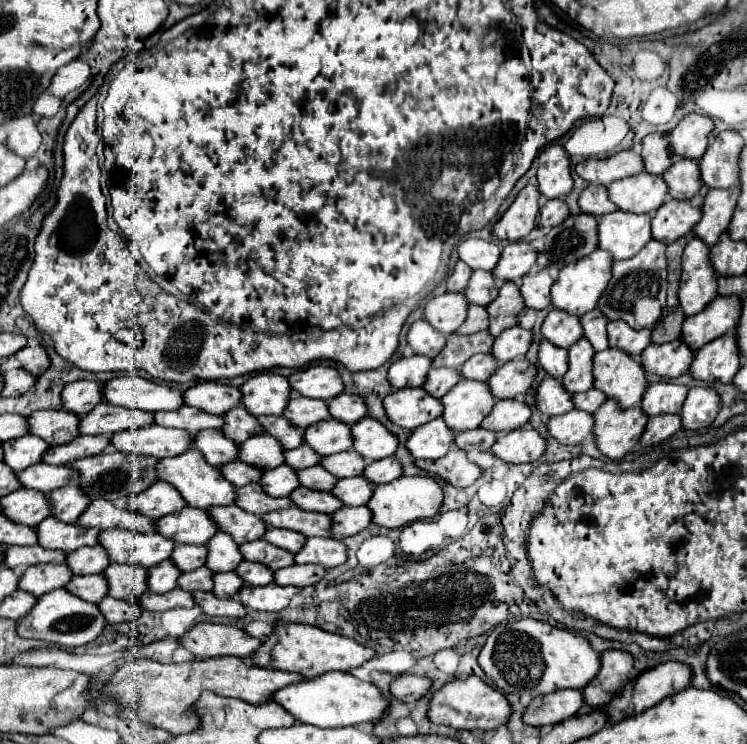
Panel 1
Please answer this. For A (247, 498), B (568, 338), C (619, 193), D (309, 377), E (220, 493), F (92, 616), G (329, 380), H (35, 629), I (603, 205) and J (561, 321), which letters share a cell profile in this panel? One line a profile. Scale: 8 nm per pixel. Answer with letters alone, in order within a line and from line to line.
A
B J
C
D G
E
F H
I

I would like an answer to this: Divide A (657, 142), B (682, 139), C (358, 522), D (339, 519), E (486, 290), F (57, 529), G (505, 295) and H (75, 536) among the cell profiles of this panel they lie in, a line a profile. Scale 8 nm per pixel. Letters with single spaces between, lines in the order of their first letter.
A
B
C D
E
F H
G

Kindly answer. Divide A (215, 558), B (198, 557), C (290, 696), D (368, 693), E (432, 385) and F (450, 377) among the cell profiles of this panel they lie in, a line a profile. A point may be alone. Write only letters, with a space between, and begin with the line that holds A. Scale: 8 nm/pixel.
A
B
C D
E F

